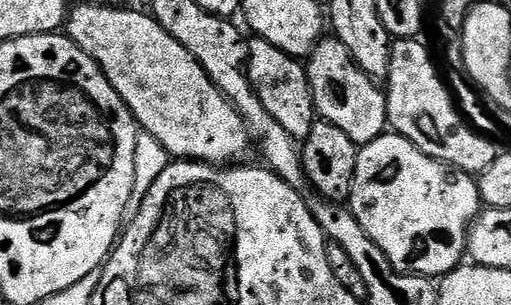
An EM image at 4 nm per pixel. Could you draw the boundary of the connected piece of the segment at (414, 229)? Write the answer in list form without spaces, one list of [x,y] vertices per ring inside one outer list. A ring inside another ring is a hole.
[[[385,132],[373,142],[359,147],[356,171],[350,195],[352,215],[362,224],[366,236],[386,252],[386,260],[400,274],[419,274],[421,278],[440,280],[465,261],[468,232],[482,213],[480,184],[465,170],[456,170],[445,162],[426,156],[401,134]]]

